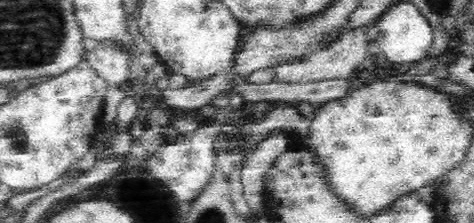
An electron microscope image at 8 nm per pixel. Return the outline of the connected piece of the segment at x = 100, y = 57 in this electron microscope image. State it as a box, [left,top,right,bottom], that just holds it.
[85,41,131,86]

